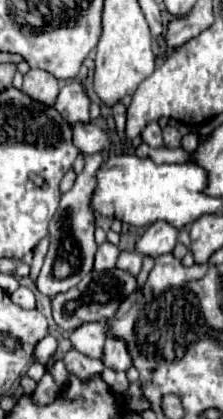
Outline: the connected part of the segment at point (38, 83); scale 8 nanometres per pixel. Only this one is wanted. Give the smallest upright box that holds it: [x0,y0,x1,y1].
[23,70,59,106]

